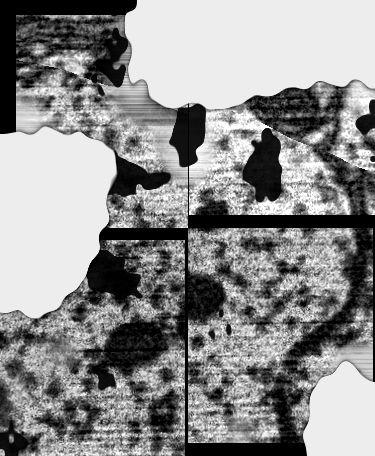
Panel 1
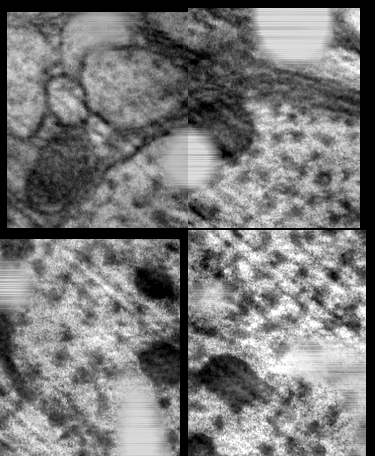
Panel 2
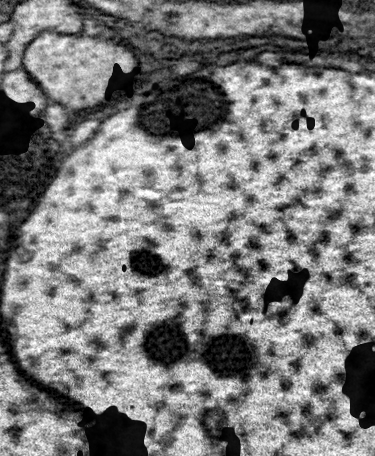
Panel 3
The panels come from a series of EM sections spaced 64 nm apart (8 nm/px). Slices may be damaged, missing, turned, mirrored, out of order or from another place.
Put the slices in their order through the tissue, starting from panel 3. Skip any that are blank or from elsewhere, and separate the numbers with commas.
3, 1, 2

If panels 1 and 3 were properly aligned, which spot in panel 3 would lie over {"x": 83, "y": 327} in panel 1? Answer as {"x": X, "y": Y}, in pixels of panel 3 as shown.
{"x": 282, "y": 331}

